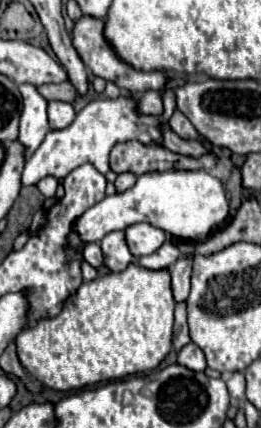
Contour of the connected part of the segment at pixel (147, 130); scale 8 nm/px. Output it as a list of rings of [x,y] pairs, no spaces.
[[[121,95],[117,99],[95,99],[89,101],[75,117],[75,121],[57,131],[49,131],[33,157],[25,163],[23,169],[23,185],[35,185],[43,177],[51,175],[55,179],[63,179],[79,165],[91,163],[103,175],[109,171],[109,151],[117,143],[139,141],[143,145],[163,145],[163,129],[161,124],[168,123],[173,112],[163,112],[160,115],[143,115],[137,109],[137,97]]]

